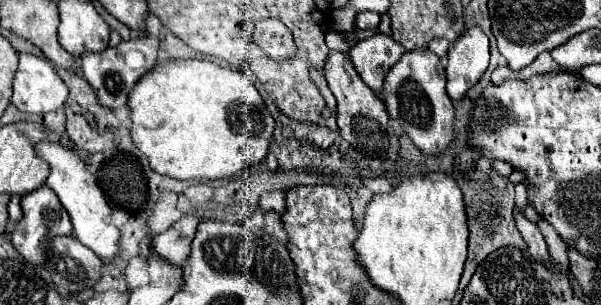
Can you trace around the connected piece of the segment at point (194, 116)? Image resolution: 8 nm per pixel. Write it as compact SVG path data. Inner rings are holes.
M167 59L165 63L157 63L151 71L147 71L133 85L129 99L127 99L127 107L131 111L131 139L133 139L135 147L143 155L147 155L151 169L155 169L161 175L173 177L173 179L221 179L221 177L231 177L233 173L241 171L249 163L261 163L269 151L273 129L275 129L275 121L273 121L271 113L267 111L267 107L265 107L259 91L255 89L255 85L241 71L221 67L221 65L217 65L213 61L205 61L205 59Z

